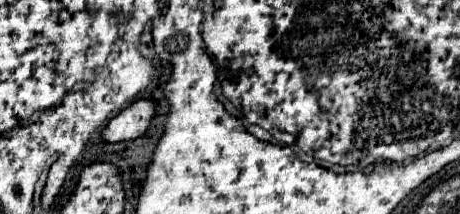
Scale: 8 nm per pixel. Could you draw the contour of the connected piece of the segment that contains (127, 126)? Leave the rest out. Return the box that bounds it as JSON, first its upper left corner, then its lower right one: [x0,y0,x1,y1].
[102,99,154,143]

